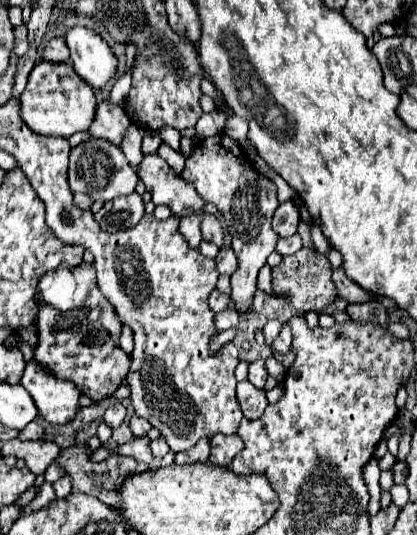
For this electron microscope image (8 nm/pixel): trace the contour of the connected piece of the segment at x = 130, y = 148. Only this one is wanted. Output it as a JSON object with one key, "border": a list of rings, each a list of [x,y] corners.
{"border":[[[134,124],[129,126],[128,132],[126,132],[126,138],[124,138],[124,142],[122,142],[122,152],[126,154],[126,158],[128,158],[128,162],[130,162],[130,166],[138,172],[138,166],[140,166],[140,162],[142,162],[142,158],[144,158],[144,154],[142,154],[142,150],[140,150],[140,136],[142,136],[142,128],[136,128]]]}

